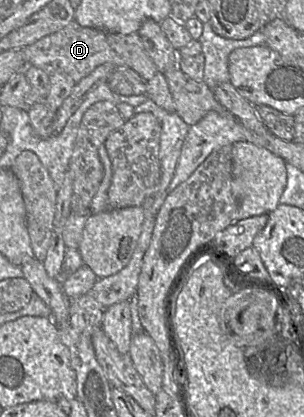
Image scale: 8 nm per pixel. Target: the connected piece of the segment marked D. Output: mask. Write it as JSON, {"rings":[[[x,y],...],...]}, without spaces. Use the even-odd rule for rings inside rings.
{"rings":[[[72,20],[61,30],[43,37],[23,50],[26,66],[42,69],[48,75],[54,72],[63,72],[69,75],[75,83],[104,63],[111,63],[116,67],[129,67],[143,79],[146,86],[145,95],[149,100],[152,100],[166,112],[175,112],[174,101],[166,77],[146,53],[138,32],[131,34],[111,33],[100,29],[83,27],[75,20]]]}

